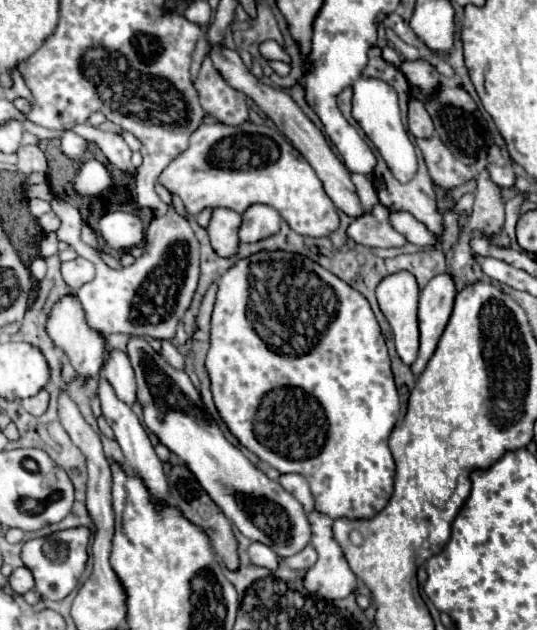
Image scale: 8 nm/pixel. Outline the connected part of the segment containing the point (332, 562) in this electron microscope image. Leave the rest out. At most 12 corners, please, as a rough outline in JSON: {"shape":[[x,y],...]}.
{"shape":[[309,514],[311,544],[319,554],[307,570],[305,588],[325,598],[355,592],[333,520]]}

